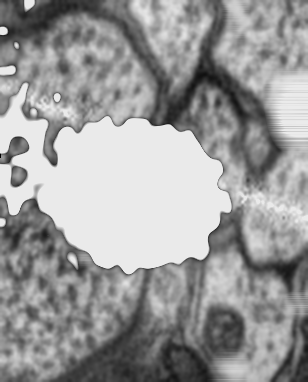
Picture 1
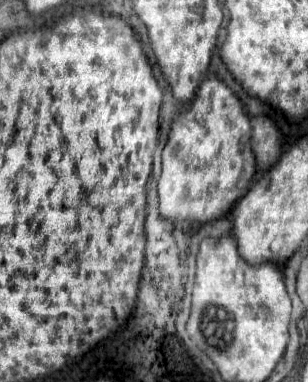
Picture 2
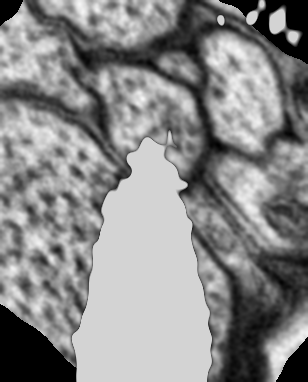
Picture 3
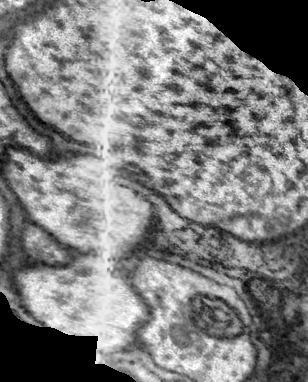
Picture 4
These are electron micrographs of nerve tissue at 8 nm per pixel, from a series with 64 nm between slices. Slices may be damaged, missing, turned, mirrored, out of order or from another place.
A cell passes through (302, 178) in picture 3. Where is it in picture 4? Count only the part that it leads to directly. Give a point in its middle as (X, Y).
(177, 345)

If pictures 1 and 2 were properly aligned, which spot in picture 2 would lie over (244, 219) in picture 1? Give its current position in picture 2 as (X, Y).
(237, 219)

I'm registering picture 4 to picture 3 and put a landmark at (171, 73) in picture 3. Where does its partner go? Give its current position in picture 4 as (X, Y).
(49, 237)

